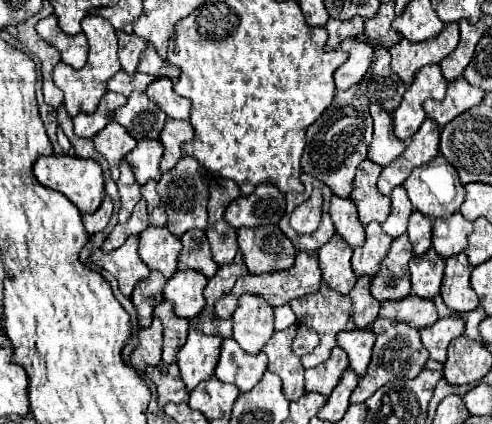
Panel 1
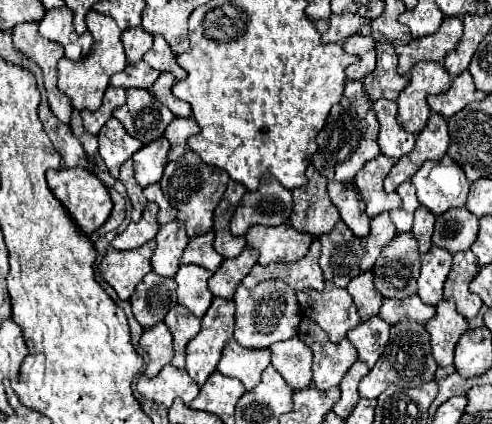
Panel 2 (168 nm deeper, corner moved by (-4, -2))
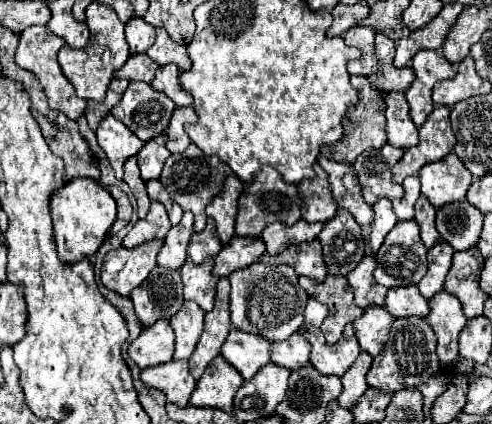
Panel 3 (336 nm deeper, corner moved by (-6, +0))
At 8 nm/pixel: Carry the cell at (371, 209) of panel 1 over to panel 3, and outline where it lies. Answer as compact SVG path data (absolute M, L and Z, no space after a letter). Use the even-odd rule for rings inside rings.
M386 143L380 149L368 149L354 161L354 171L362 187L362 195L368 205L376 199L396 199L404 195L404 189L392 181L392 167L404 155L404 149Z

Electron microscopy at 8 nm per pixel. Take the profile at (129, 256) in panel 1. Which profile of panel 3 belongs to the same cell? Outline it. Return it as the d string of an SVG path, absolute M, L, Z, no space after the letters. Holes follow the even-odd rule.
M152 239L134 249L120 247L106 253L102 265L102 285L128 297L156 265L156 255L162 243L162 239Z

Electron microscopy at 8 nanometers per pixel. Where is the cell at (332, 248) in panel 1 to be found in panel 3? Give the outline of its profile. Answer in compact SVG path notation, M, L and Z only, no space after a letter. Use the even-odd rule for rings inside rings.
M338 209L334 219L324 225L318 239L324 249L328 273L332 275L348 275L364 257L362 229L344 209Z

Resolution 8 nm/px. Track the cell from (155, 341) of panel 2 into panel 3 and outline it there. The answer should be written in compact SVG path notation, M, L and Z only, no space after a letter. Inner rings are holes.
M168 319L144 327L142 335L128 345L128 355L140 369L172 361L172 351L174 333Z

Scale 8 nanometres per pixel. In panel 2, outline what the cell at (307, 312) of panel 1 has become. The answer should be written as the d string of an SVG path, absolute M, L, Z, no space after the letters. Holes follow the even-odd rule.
M326 281L324 291L298 291L296 297L300 303L300 313L314 319L328 333L332 343L340 343L346 333L360 323L350 293L336 287L332 281Z

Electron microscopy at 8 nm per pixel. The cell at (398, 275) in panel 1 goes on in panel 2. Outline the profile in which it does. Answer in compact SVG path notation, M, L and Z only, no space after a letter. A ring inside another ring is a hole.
M396 233L394 241L384 247L372 273L374 287L384 297L404 299L414 295L420 273L420 253L412 233Z

